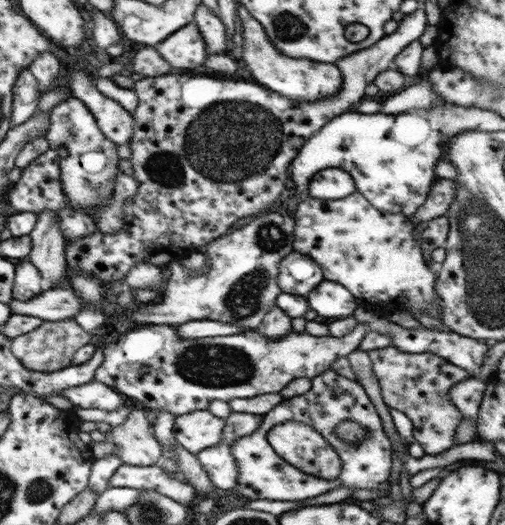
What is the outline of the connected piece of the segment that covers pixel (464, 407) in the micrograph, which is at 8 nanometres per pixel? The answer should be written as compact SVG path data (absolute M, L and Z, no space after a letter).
M475 376L469 378L469 380L457 382L451 388L449 396L451 402L461 411L465 418L477 419L485 390L485 382Z

